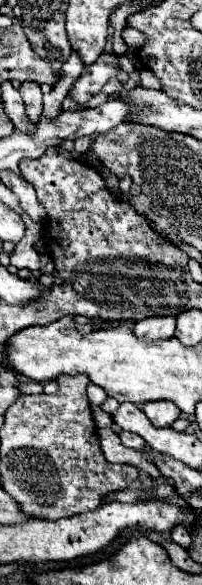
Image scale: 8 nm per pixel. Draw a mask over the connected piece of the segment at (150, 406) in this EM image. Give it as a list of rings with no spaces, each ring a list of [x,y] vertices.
[[[153,401],[153,403],[145,403],[143,405],[145,415],[149,417],[149,421],[155,427],[169,427],[175,419],[179,419],[179,409],[175,403],[171,401]]]

